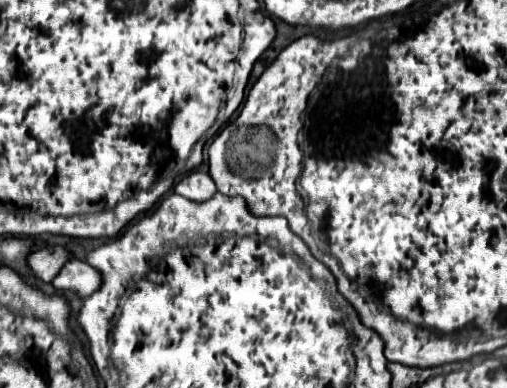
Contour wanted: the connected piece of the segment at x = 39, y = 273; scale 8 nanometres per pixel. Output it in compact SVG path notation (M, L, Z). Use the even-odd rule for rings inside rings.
M43 248L37 250L33 254L27 256L27 266L33 278L41 280L41 282L51 282L51 278L55 278L55 274L61 270L61 266L69 260L69 254L61 248Z

